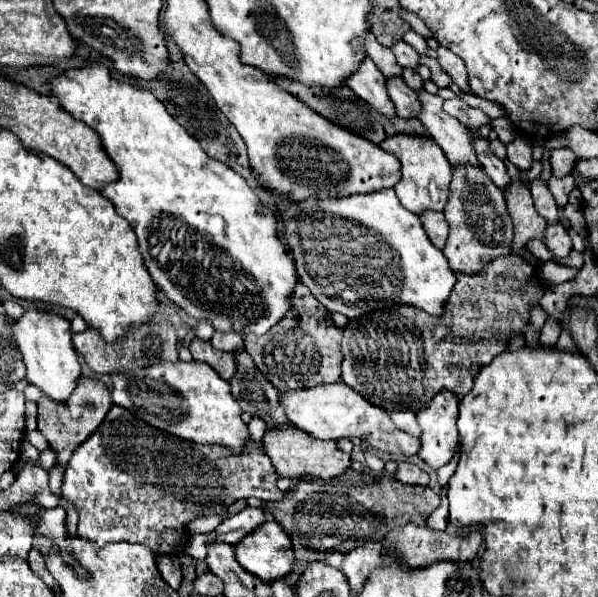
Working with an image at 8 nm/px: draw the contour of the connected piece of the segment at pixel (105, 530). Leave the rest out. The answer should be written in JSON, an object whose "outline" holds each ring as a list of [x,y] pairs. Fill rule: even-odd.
{"outline":[[[113,405],[101,425],[101,429],[97,429],[93,435],[89,435],[89,439],[85,443],[81,443],[73,455],[71,455],[71,461],[67,463],[67,469],[65,469],[65,479],[63,479],[63,485],[61,485],[61,493],[67,501],[71,501],[79,513],[79,525],[77,525],[77,531],[81,537],[87,537],[87,539],[93,539],[97,545],[105,545],[107,541],[129,541],[129,543],[141,543],[141,545],[147,545],[155,555],[177,555],[177,551],[183,549],[181,545],[181,535],[183,535],[183,543],[187,541],[187,523],[195,517],[201,517],[201,515],[209,515],[209,513],[219,513],[219,515],[225,515],[227,507],[237,501],[237,499],[247,499],[247,497],[257,497],[257,499],[263,499],[263,501],[277,501],[281,499],[283,491],[277,487],[277,481],[281,477],[277,475],[275,467],[271,465],[271,459],[265,455],[261,443],[253,441],[253,439],[247,439],[245,445],[243,445],[243,453],[233,453],[229,447],[221,447],[221,445],[199,445],[199,443],[193,443],[193,441],[187,441],[187,439],[179,439],[179,437],[173,437],[157,427],[151,427],[149,423],[137,419],[135,415],[131,415],[129,411],[125,411],[123,407],[119,405]]]}

